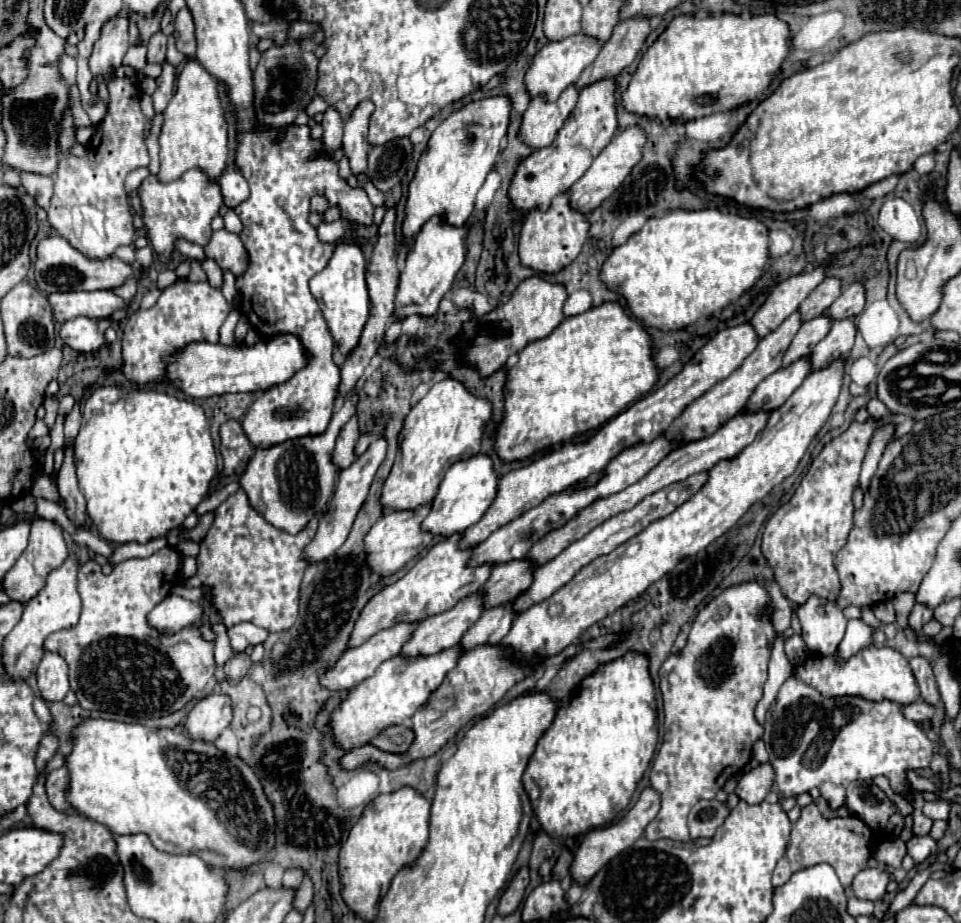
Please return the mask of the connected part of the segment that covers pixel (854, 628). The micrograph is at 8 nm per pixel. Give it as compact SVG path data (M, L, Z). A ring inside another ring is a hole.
M849 620L847 632L839 642L835 656L839 656L839 660L849 660L855 652L859 652L859 648L867 648L873 644L873 632L875 628L865 624L863 620Z

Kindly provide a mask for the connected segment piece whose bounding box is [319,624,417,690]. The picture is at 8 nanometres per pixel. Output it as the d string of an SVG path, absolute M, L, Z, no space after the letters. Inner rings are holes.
M395 624L393 628L377 632L373 638L369 638L359 648L349 648L327 672L323 672L323 676L319 676L319 684L323 684L323 688L327 688L327 690L351 690L351 688L355 688L363 680L371 678L375 674L375 670L379 668L379 664L383 664L391 656L397 656L401 646L409 640L409 636L415 628L417 628L417 624Z

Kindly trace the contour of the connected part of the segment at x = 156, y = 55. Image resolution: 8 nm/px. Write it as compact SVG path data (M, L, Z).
M155 32L147 46L147 62L149 64L163 64L167 50L167 36L163 32Z

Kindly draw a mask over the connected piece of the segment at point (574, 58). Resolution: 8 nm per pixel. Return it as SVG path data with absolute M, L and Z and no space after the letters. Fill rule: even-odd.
M575 34L575 36L567 36L559 42L547 42L531 60L527 76L525 76L525 84L527 84L527 92L531 92L531 98L535 96L543 96L547 102L555 102L559 98L559 94L571 86L579 74L583 72L583 68L587 68L595 56L601 50L601 42L583 34Z

